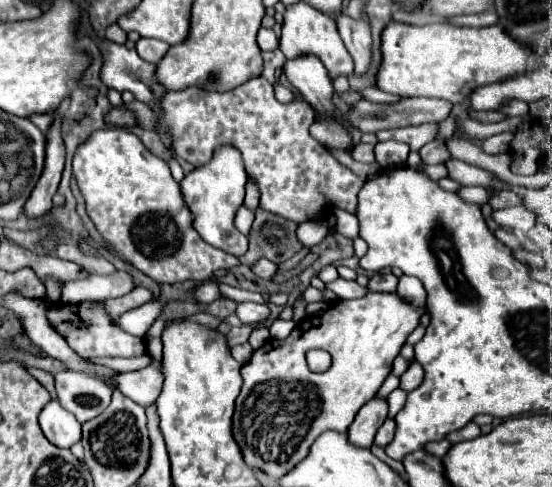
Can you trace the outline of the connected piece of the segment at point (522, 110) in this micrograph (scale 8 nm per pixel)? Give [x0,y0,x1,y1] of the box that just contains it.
[501,101,529,117]

